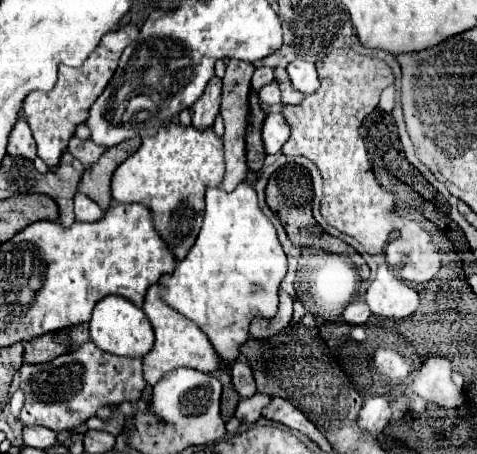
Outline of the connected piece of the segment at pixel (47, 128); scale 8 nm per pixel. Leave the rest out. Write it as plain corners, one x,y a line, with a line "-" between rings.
122,24
118,30
102,36
98,48
88,56
84,66
70,68
66,64
60,64
58,82
52,90
30,92
26,96
22,112
26,114
26,120
28,120
32,134
34,134
34,140
38,144
38,156
48,164
48,168
56,168
60,154
66,150
68,140
74,134
74,128
86,120
90,106
96,102
98,94
102,94
108,80
112,78
122,50
130,42
134,42
136,38
138,38
138,26
136,24

